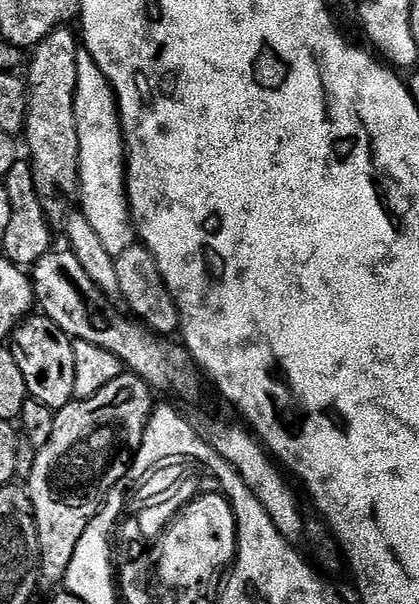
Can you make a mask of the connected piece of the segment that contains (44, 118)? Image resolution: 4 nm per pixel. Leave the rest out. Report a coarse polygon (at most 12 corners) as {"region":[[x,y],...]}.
{"region":[[55,28],[31,53],[26,152],[49,221],[80,175],[78,50]]}

